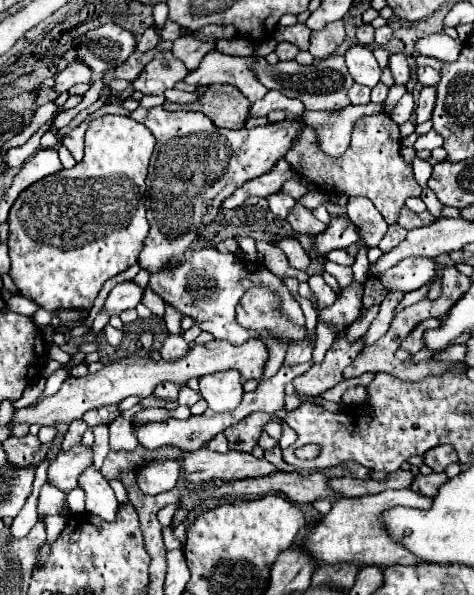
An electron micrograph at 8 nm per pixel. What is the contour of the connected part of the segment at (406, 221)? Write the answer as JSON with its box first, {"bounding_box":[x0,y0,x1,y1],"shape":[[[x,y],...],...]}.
{"bounding_box":[398,208,436,230],"shape":[[[404,208],[404,212],[400,212],[398,224],[402,224],[406,230],[414,230],[414,228],[428,226],[428,224],[432,224],[434,220],[436,220],[436,218],[434,218],[430,212],[424,212],[424,214],[412,214],[412,210]]]}

